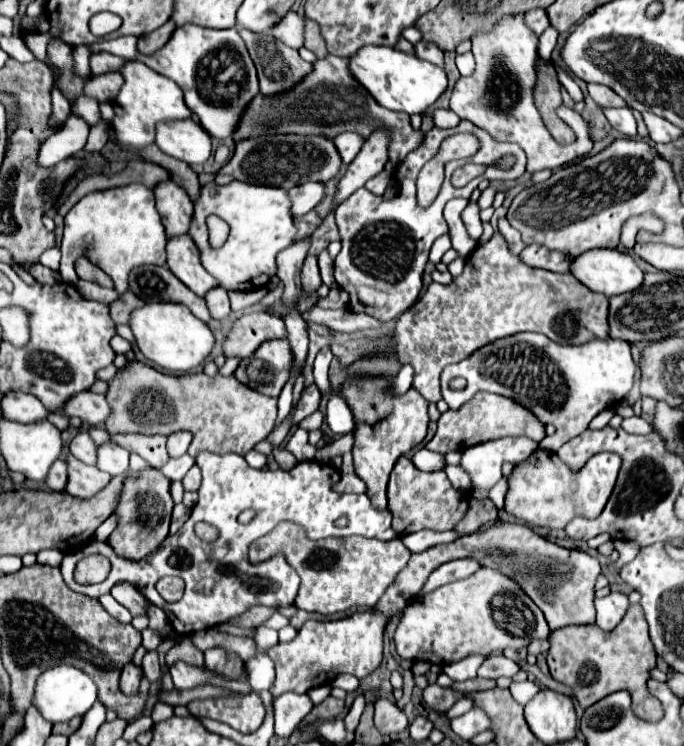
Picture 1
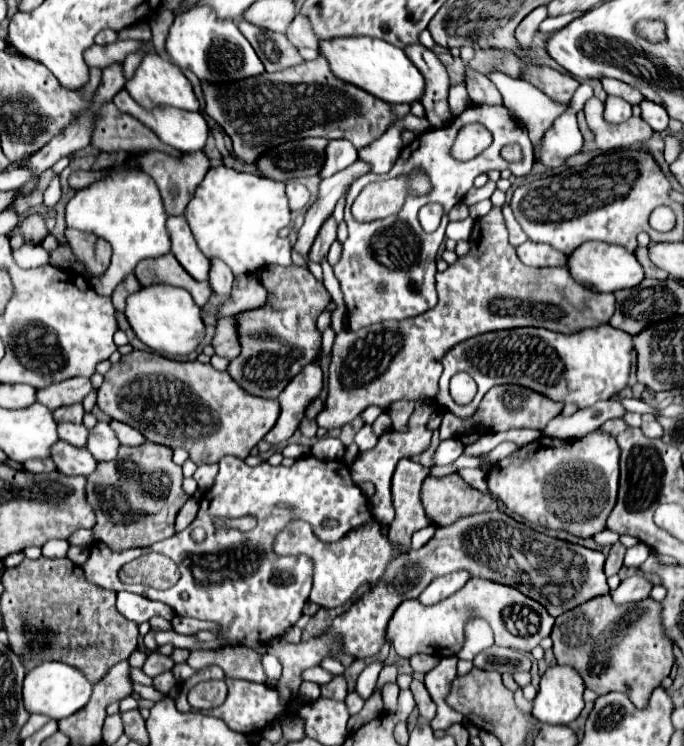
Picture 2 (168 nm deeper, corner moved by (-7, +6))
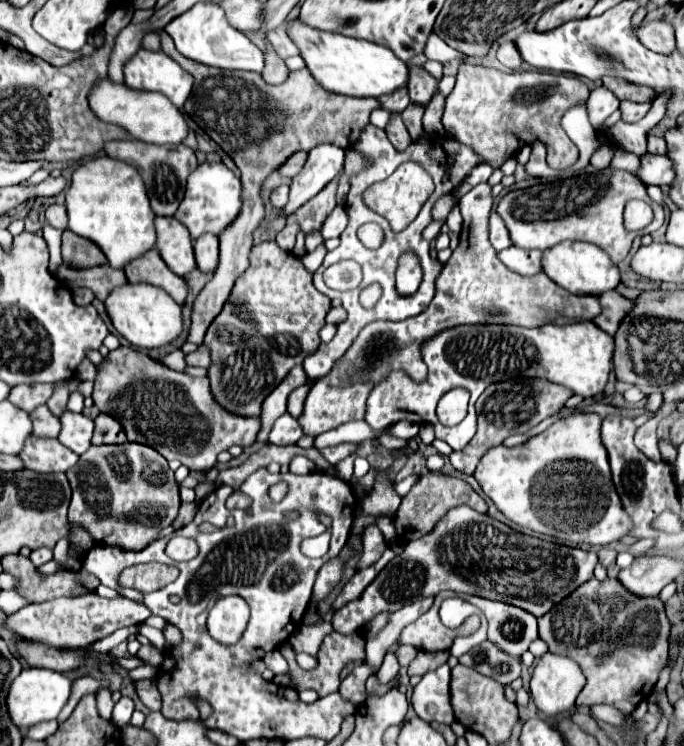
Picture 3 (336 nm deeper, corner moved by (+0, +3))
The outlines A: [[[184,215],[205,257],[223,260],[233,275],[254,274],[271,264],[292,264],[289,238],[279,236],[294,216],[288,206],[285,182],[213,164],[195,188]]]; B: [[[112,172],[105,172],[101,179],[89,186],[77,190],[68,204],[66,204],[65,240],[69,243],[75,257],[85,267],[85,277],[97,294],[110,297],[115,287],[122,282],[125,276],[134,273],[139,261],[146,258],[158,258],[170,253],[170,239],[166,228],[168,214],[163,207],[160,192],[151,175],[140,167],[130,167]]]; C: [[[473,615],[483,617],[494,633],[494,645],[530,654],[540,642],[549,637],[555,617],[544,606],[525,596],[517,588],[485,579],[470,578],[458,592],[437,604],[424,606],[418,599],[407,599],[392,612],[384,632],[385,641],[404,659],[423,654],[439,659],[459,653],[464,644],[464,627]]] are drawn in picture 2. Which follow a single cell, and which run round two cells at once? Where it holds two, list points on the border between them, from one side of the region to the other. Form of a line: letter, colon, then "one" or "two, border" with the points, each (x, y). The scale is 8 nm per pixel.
A: one
B: two, border (67, 227), (95, 233), (110, 246), (111, 258), (108, 266), (102, 274), (89, 279)
C: one

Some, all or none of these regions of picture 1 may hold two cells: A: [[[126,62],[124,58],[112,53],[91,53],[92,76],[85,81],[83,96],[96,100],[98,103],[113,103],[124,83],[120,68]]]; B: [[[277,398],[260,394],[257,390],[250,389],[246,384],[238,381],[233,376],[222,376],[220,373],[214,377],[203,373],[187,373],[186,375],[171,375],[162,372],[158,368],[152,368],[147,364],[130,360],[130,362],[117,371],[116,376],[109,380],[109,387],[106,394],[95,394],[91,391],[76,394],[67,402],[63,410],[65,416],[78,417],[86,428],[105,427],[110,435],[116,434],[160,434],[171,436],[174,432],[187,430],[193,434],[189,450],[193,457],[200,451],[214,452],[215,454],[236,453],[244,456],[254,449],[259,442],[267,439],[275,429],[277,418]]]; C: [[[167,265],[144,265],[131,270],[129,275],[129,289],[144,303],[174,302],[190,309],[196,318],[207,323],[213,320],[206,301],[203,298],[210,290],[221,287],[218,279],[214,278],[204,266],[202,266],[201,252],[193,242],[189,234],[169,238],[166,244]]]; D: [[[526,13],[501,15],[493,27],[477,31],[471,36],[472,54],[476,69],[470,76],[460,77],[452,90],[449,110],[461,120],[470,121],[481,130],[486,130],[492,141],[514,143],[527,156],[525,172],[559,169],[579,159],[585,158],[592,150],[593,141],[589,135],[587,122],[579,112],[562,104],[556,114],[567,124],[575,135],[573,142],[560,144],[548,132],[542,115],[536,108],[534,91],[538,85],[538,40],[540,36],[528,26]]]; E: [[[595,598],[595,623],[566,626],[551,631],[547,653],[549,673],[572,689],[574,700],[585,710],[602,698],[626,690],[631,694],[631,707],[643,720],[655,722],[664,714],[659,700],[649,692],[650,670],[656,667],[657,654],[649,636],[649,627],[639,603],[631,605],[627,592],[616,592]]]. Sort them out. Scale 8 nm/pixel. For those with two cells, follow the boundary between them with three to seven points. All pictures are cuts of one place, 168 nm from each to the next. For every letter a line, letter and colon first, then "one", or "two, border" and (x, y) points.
A: two, border (119, 71), (113, 70), (92, 75)
B: two, border (105, 394), (106, 401), (111, 408), (111, 414), (104, 422), (105, 426)
C: two, border (167, 265), (169, 271), (181, 283), (202, 298)
D: one
E: two, border (631, 605), (614, 627), (607, 632), (604, 632), (594, 623)

